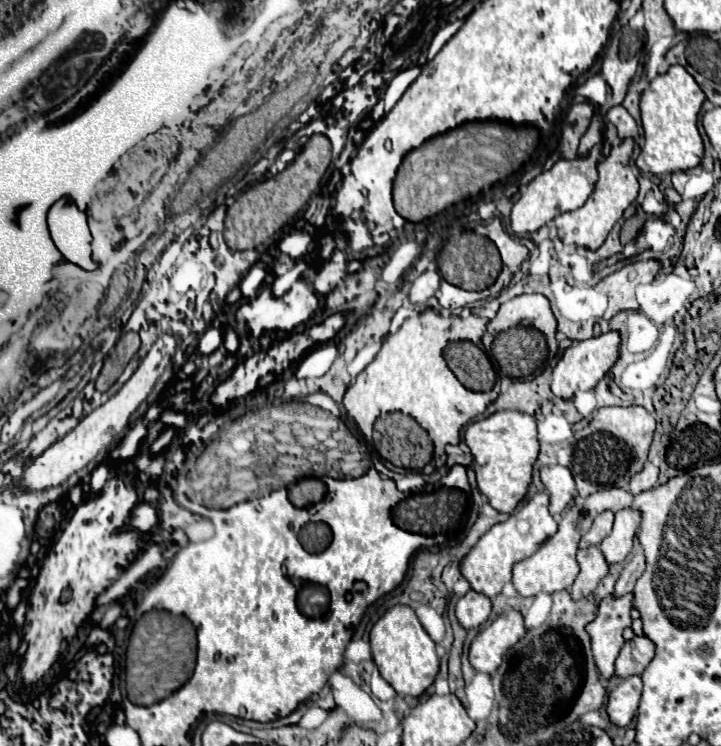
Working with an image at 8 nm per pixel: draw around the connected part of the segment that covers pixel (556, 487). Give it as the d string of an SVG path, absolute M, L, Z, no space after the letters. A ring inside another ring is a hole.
M562 465L542 467L540 477L546 485L546 491L550 493L550 513L560 515L576 495L576 485L570 469Z

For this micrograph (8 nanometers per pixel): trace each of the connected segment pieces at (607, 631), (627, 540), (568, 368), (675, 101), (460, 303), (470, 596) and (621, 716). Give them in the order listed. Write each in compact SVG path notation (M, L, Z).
M608 595L598 605L596 619L586 627L592 637L592 653L596 667L602 677L614 675L614 661L624 645L622 633L632 625L630 619L632 595L624 595L620 599Z
M622 509L616 513L612 533L600 543L600 549L610 565L624 561L626 555L632 551L632 541L638 527L640 527L640 511Z
M608 331L598 337L590 337L586 341L574 341L558 361L552 373L552 393L570 399L576 391L590 391L596 387L596 383L614 367L618 361L618 351L620 351L620 333L618 331Z
M672 65L668 73L658 75L650 87L642 93L642 125L644 125L644 147L635 160L644 173L664 175L676 169L692 169L700 165L704 157L704 143L698 133L698 113L704 103L704 91L698 87L694 77L682 67Z
M442 281L436 297L438 297L440 305L454 309L454 307L466 307L470 303L476 303L476 301L482 301L482 299L488 299L488 297L496 297L498 293L500 291L486 291L486 289L480 291L480 293L472 293L472 291L464 291L460 287L454 287L454 285Z
M468 591L456 603L456 617L466 629L482 625L490 617L490 611L492 611L492 601L476 591Z
M628 679L620 681L618 687L608 695L606 713L612 721L612 725L624 729L632 723L640 703L640 689L636 689Z

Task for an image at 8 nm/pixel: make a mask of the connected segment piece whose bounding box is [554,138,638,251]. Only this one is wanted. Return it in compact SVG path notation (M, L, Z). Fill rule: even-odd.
M626 138L619 145L612 147L608 156L600 158L600 165L598 165L600 179L594 187L594 193L588 197L588 201L580 209L562 213L554 219L554 225L558 229L558 237L562 239L562 243L576 243L576 245L588 247L592 251L604 243L604 239L608 237L614 223L622 217L624 209L638 195L638 179L630 166L633 150L634 140Z

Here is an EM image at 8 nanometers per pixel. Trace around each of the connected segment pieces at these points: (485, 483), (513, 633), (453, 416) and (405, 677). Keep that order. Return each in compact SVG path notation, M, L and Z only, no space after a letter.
M498 411L486 419L470 423L466 429L466 443L474 455L474 471L480 491L496 511L512 513L528 493L532 465L538 457L534 417L522 411Z
M516 609L500 613L486 629L482 629L470 645L470 663L476 671L494 673L504 653L524 637L524 617Z
M426 309L422 315L406 319L396 333L388 335L376 359L356 377L342 401L348 415L354 417L359 430L364 433L365 440L372 440L372 425L380 413L402 411L412 415L430 433L436 447L434 461L438 467L446 465L444 447L458 445L460 429L478 413L484 413L484 409L498 397L498 387L490 393L466 389L448 369L442 353L450 341L468 339L480 345L486 323L488 319L478 315L470 315L466 319L457 314L444 317L435 309Z
M396 605L378 619L370 631L370 645L380 675L392 685L398 695L420 697L434 683L434 677L440 669L436 643L424 631L416 613L408 605Z

